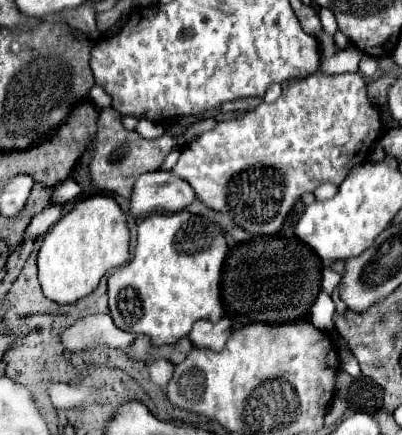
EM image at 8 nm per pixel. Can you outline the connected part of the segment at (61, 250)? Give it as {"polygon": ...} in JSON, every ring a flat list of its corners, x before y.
{"polygon":[[93,195,75,203,47,233,39,249,39,281,45,297,55,303,75,303,87,297,103,275,129,261,129,225,113,197]]}

